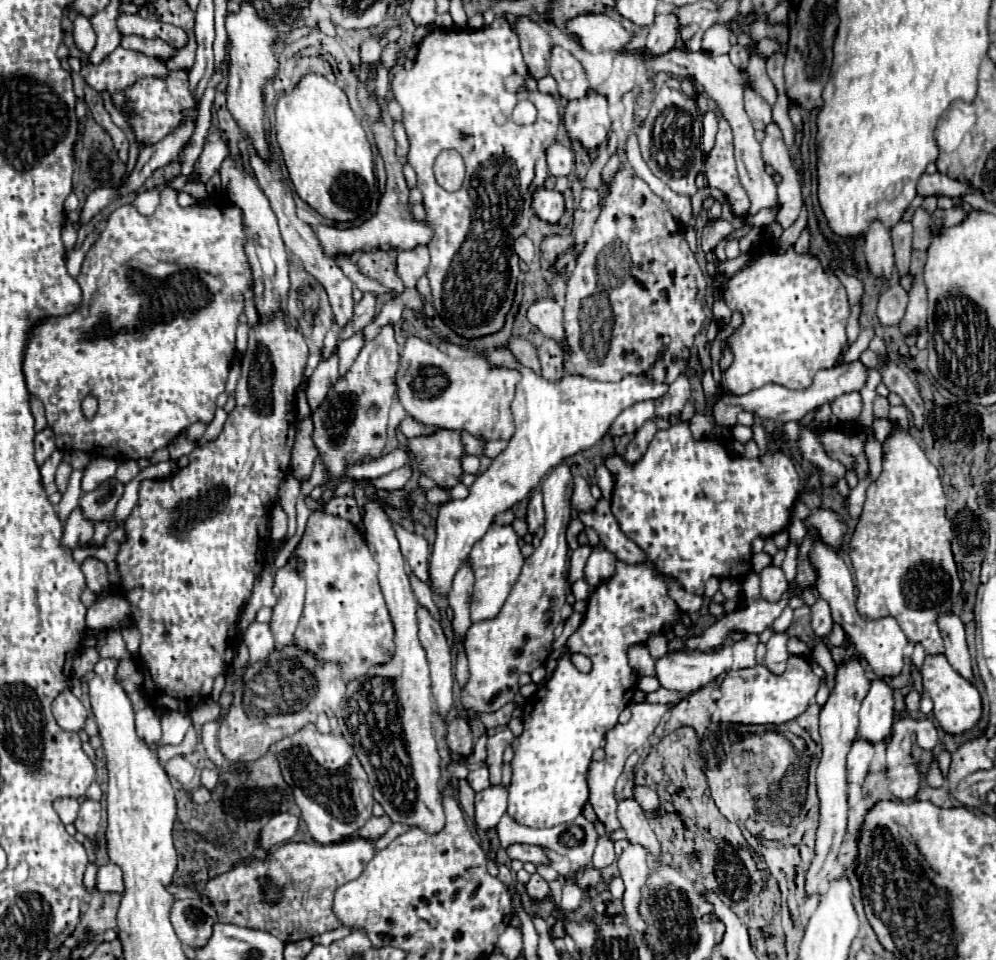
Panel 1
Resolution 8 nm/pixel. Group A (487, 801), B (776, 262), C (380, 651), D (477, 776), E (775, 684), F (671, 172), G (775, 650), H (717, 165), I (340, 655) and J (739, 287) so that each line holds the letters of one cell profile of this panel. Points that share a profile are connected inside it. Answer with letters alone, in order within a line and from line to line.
A
B J
C I
D
E
F
G
H

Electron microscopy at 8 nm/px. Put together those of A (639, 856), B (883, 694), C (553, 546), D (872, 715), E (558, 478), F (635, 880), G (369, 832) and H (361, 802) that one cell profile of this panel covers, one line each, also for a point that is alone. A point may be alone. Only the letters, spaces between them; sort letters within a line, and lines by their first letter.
A F
B D
C E
G
H

